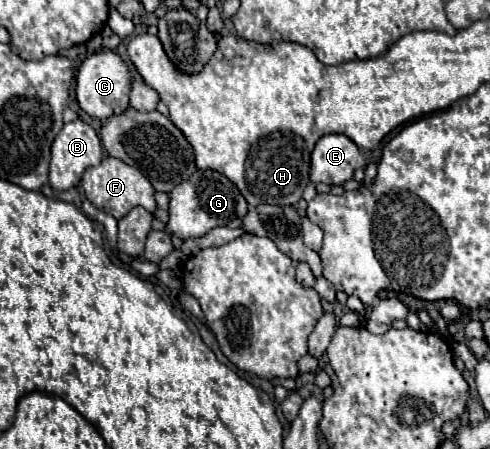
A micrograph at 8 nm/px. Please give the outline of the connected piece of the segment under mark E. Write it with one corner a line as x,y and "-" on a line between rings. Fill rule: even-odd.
343,134
323,136
311,154
311,182
329,186
345,184
357,168
365,168
365,158
355,142

